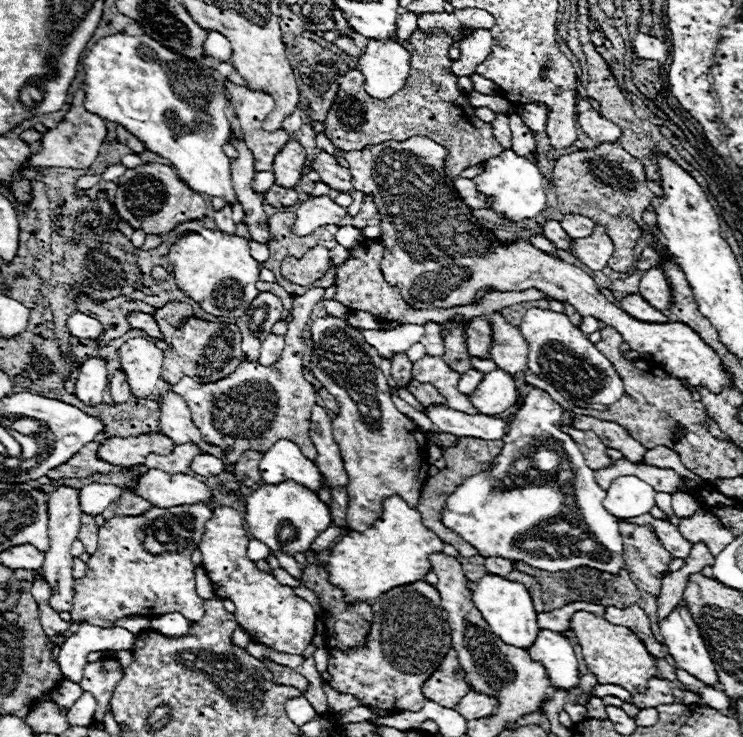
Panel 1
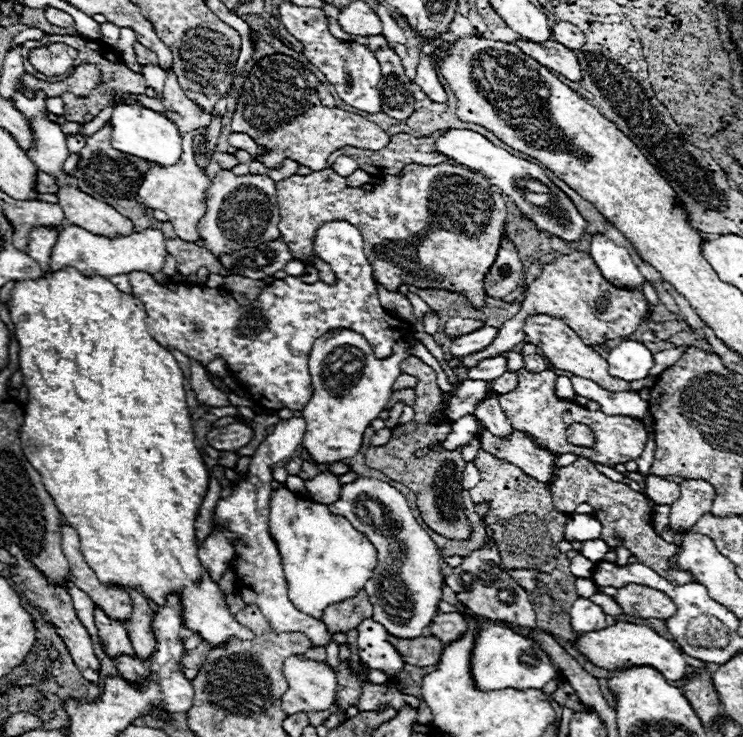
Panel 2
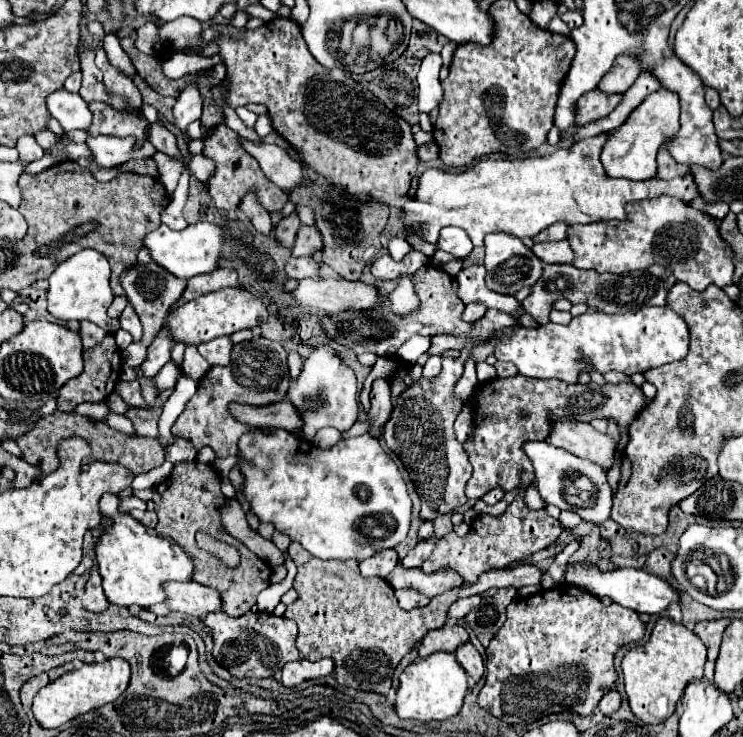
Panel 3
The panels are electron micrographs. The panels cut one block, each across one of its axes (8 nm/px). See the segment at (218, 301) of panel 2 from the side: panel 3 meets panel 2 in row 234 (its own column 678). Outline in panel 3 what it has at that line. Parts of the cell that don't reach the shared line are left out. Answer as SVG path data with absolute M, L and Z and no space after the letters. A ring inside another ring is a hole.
M648 306L636 312L624 312L624 314L604 314L600 310L590 310L586 314L574 316L570 324L560 326L560 324L540 324L536 328L500 328L492 332L492 340L496 342L494 346L494 356L496 360L502 362L512 362L518 368L518 374L528 376L528 378L556 378L568 384L578 382L580 372L600 372L606 374L610 370L614 372L624 372L628 376L640 372L644 374L650 368L658 368L666 362L678 362L684 360L688 354L688 344L690 344L690 334L688 334L688 324L682 316L678 316L670 306Z

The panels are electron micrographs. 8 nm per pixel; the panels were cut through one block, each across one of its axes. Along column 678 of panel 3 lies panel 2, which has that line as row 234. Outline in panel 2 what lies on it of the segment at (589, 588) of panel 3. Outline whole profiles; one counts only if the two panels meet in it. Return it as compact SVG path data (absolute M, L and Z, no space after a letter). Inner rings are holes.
M594 234L588 254L610 284L614 284L616 288L642 290L642 282L646 278L638 272L638 266L632 262L632 256L626 248L618 246L602 234Z

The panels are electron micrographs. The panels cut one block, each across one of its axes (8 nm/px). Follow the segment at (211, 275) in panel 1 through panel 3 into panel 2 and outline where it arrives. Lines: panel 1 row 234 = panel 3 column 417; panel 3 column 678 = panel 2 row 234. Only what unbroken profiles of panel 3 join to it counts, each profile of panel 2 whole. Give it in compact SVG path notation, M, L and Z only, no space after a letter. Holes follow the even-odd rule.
M188 132L184 136L182 142L182 158L172 164L172 166L152 166L146 172L144 184L140 184L140 192L138 192L138 204L144 204L148 208L154 210L162 210L168 214L170 224L176 228L176 234L182 240L188 242L196 242L198 236L198 222L206 212L206 202L204 202L204 190L210 186L210 178L204 174L204 170L196 164L194 160L194 152L192 152L192 134Z

